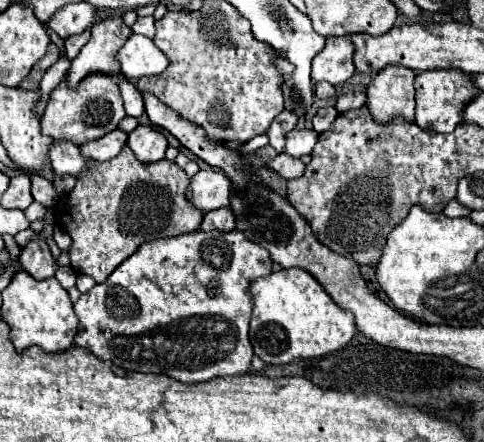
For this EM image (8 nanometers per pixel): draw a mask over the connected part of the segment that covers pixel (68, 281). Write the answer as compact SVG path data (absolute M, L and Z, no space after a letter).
M68 266L68 268L58 268L54 276L56 276L56 280L62 284L62 288L66 288L66 290L76 284L76 272L74 272L70 266Z

